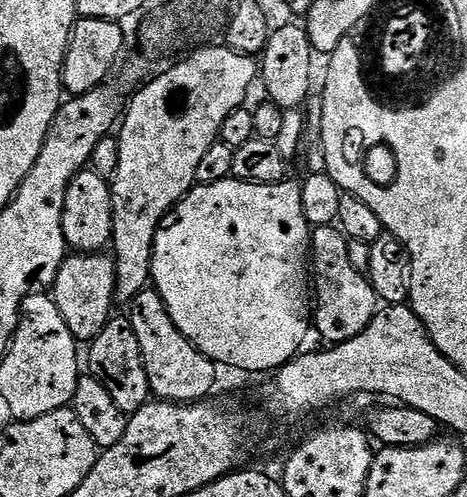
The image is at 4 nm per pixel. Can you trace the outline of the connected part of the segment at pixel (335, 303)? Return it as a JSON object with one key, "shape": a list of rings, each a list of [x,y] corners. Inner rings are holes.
{"shape":[[[336,226],[312,228],[310,232],[310,272],[314,277],[314,332],[328,340],[324,342],[332,346],[362,334],[362,330],[366,330],[378,311],[378,297],[374,286],[365,273],[354,270],[354,262],[350,262],[348,242],[348,237]]]}

